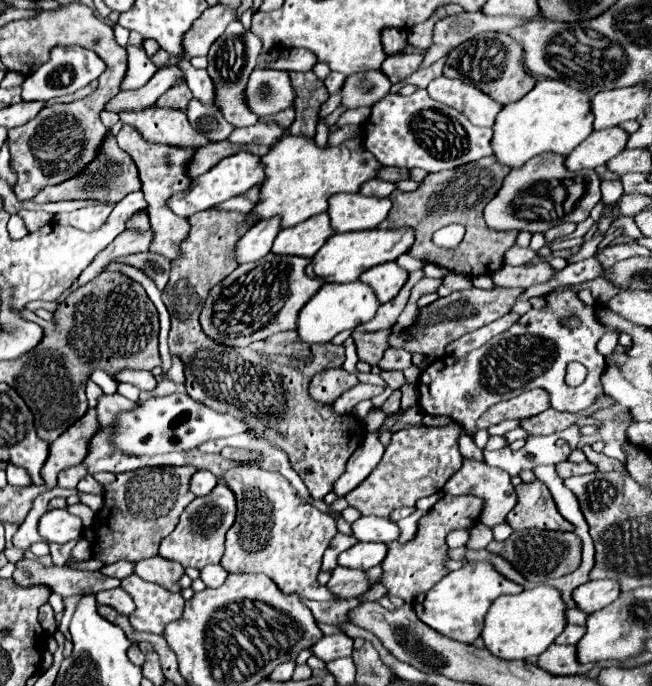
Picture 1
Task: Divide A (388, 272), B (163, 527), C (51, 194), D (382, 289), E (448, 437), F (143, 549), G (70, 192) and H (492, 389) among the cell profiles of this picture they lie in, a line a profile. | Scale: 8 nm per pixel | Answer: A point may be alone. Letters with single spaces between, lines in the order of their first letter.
A D
B F
C G
E
H

